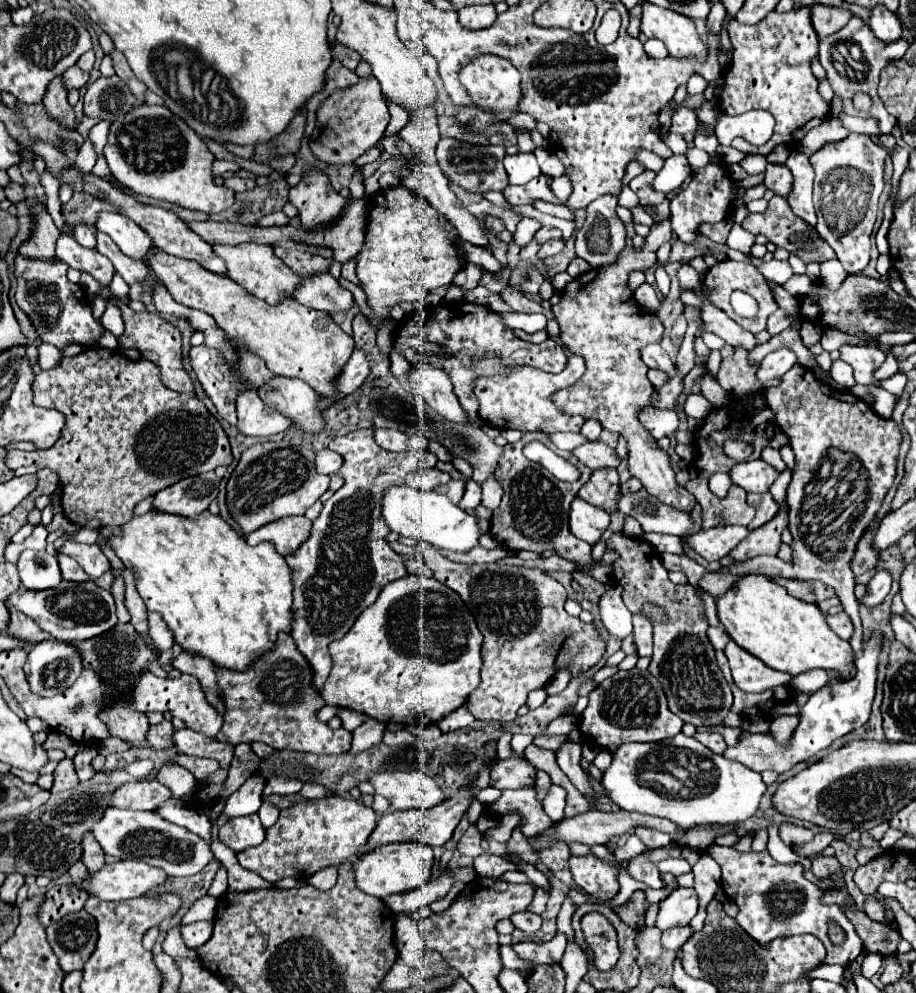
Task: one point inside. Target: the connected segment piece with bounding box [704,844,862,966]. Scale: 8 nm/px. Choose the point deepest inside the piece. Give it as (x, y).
(763, 889)

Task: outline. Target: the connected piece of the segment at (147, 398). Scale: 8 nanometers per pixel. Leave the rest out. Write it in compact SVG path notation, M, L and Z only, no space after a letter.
M92 346L92 348L86 348L82 350L78 356L74 358L62 358L60 364L56 368L50 368L50 370L40 370L34 378L34 404L38 406L44 406L44 408L54 408L54 410L60 410L64 416L66 416L66 426L62 430L62 438L48 450L34 450L34 452L24 452L24 450L8 450L6 454L6 466L10 470L16 470L18 466L30 466L34 464L36 468L48 468L52 472L58 474L60 478L60 488L62 488L62 498L60 498L60 506L62 506L62 512L64 516L76 524L76 526L82 526L82 528L92 528L92 530L102 530L106 526L120 526L126 518L130 518L130 514L134 512L134 506L150 496L150 494L156 494L160 492L162 488L166 486L172 486L174 482L182 480L182 478L188 478L188 476L198 476L202 472L208 472L208 470L214 470L216 466L220 464L230 464L232 462L232 450L230 450L230 442L226 438L226 432L222 430L222 426L218 424L218 420L206 410L206 406L196 398L194 392L176 392L176 390L170 390L162 384L162 378L160 378L160 370L154 362L150 360L130 360L126 358L120 350L106 350L106 348L100 348L100 346Z

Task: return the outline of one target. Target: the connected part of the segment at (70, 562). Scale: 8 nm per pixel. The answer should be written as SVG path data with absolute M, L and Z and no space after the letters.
M56 554L58 558L58 564L60 564L60 570L62 570L62 578L64 580L72 580L72 582L84 582L84 580L90 580L90 576L78 566L78 562L66 554Z

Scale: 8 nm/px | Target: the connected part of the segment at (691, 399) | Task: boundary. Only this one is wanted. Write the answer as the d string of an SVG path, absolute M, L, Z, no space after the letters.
M700 392L688 396L688 400L686 400L686 414L694 416L694 418L706 418L710 414L710 410L712 410L712 404Z

